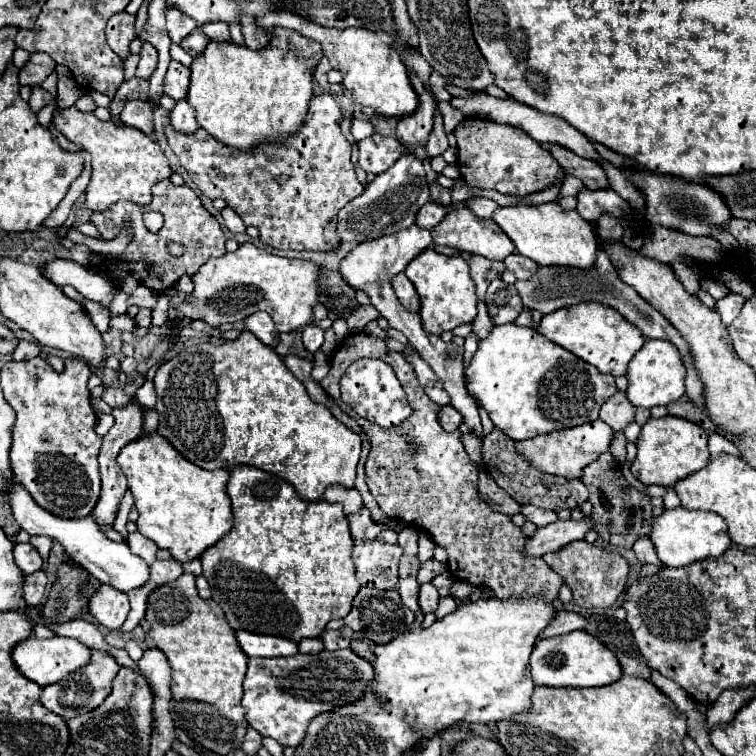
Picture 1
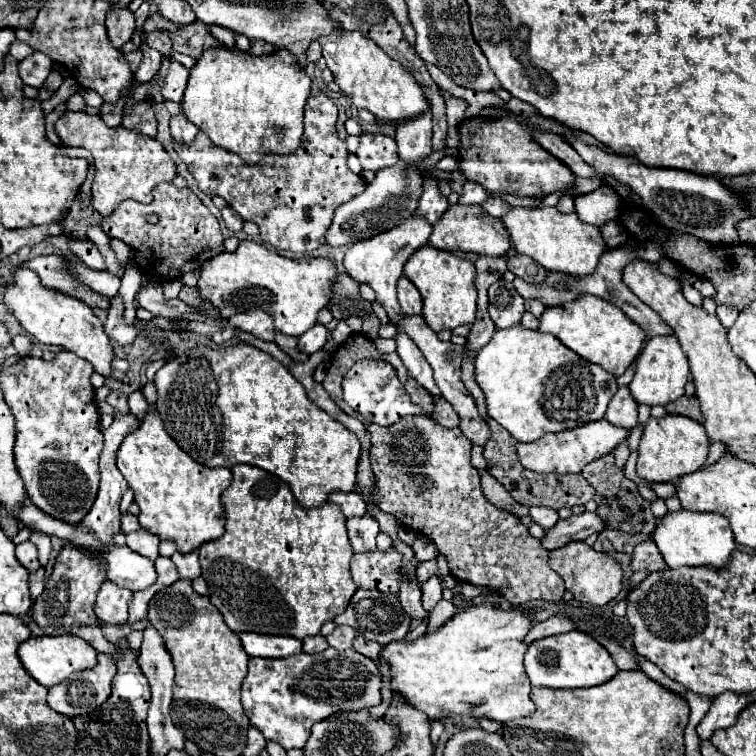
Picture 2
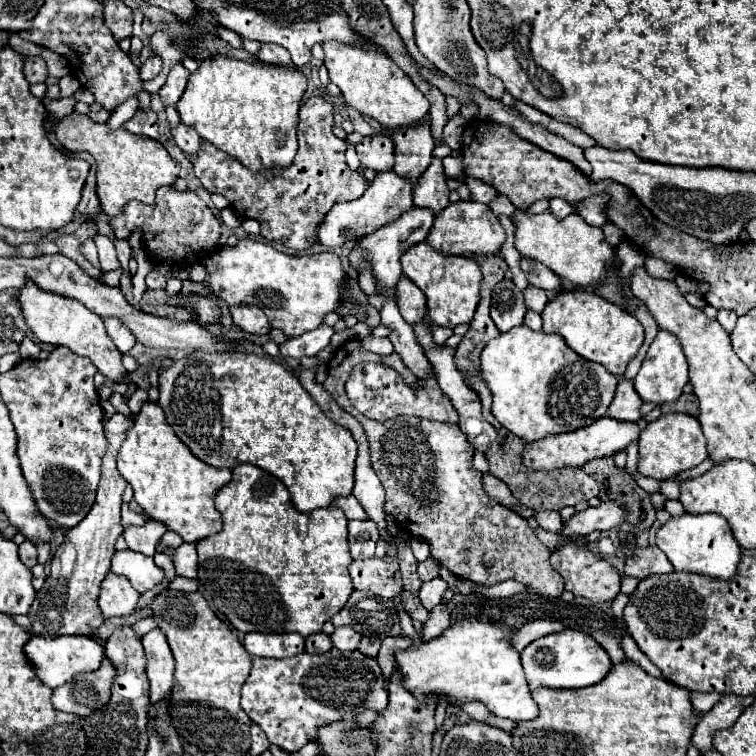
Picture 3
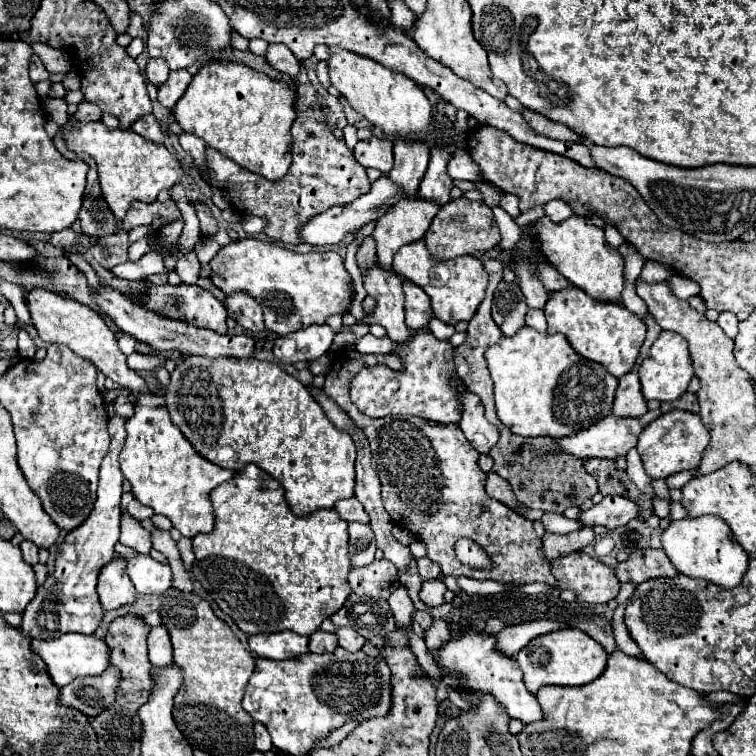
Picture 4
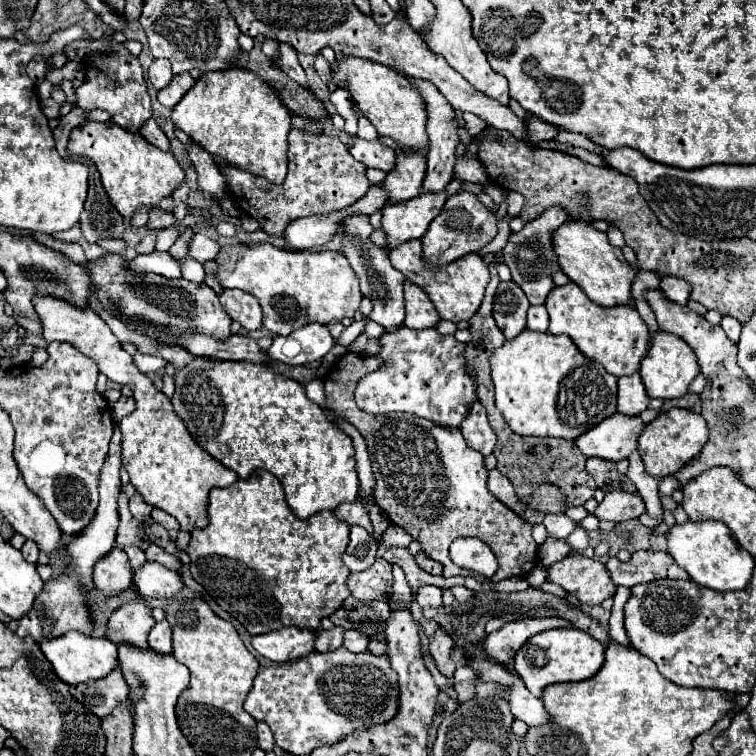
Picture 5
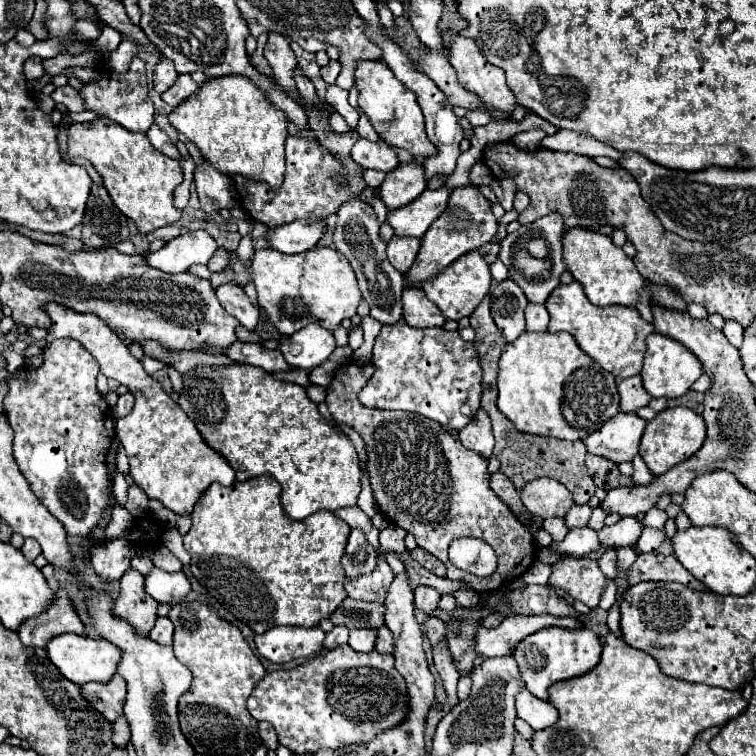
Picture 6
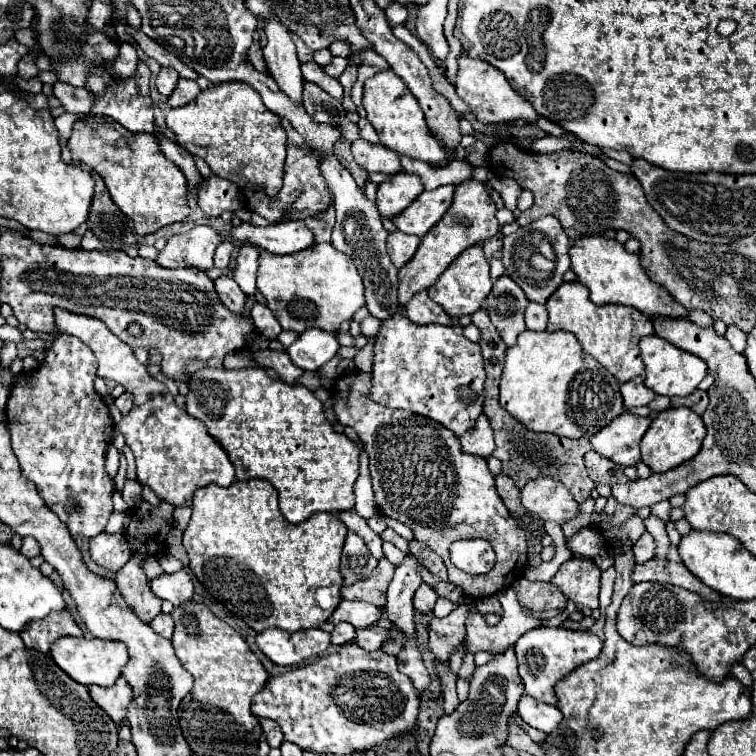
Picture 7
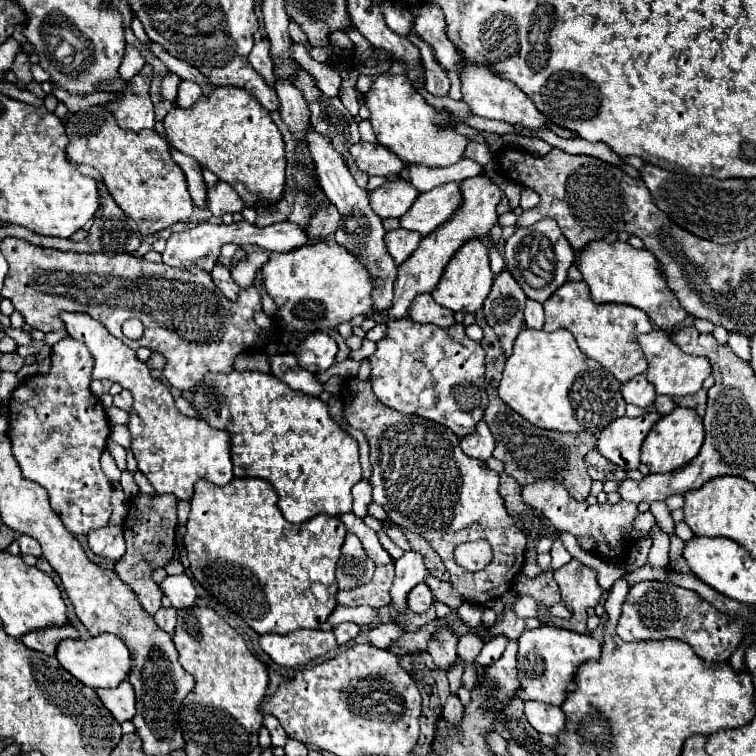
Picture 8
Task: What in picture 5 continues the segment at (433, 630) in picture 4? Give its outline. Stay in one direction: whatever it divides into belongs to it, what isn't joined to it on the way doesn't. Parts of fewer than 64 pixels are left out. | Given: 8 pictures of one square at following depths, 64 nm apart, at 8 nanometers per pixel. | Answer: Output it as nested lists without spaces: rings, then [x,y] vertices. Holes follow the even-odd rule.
[[[438,628],[434,632],[434,636],[430,638],[428,650],[434,656],[440,672],[446,678],[452,678],[452,674],[456,670],[456,662],[454,662],[454,656],[452,656],[452,648],[454,648],[454,640],[448,636],[448,632],[444,628]]]

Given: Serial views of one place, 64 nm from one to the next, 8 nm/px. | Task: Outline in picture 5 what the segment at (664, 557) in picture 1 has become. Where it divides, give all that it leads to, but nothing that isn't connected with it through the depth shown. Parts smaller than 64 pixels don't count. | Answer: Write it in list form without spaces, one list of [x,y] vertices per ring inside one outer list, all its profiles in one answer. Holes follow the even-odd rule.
[[[702,520],[702,522],[684,522],[684,524],[674,524],[668,534],[668,554],[674,558],[674,562],[688,572],[688,576],[712,590],[718,592],[732,592],[732,590],[744,590],[746,584],[750,582],[752,570],[754,570],[754,560],[752,556],[740,548],[732,532],[728,530],[726,524],[714,522],[714,520]]]

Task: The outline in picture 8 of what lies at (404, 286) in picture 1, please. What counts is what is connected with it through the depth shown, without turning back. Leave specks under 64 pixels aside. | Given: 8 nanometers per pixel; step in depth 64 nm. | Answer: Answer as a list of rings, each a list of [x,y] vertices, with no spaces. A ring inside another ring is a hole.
[[[420,294],[414,298],[408,314],[414,322],[420,324],[436,324],[440,328],[448,328],[454,324],[454,314],[448,308],[442,308],[432,300],[430,294]]]

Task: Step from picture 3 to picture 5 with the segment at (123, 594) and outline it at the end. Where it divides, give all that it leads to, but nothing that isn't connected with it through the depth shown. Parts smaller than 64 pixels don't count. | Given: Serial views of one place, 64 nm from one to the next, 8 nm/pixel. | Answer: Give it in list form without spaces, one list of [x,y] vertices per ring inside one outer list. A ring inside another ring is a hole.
[[[114,548],[108,556],[104,556],[94,568],[94,584],[106,598],[128,590],[132,584],[128,556],[118,548]]]

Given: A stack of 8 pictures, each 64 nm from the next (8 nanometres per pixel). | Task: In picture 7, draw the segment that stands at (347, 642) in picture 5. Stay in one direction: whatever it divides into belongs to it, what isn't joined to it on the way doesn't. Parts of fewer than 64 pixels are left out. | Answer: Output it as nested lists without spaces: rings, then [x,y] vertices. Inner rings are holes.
[[[368,626],[364,630],[356,630],[354,642],[364,650],[378,650],[386,638],[388,638],[388,628]]]

